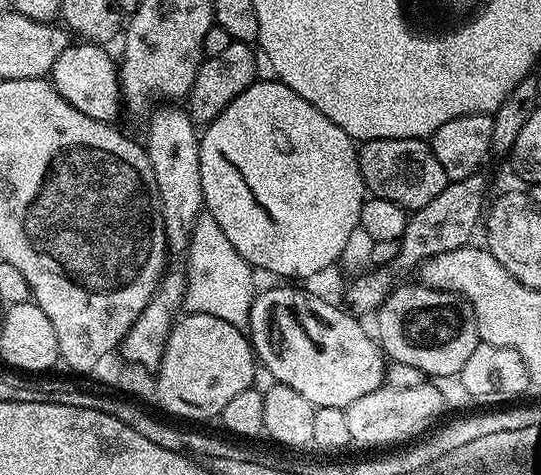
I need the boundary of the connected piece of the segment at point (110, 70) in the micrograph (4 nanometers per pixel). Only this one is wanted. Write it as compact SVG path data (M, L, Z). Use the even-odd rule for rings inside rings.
M71 42L70 46L64 49L64 53L61 53L56 60L52 72L52 82L60 93L60 97L64 97L64 101L68 101L68 105L80 109L80 113L84 113L84 117L92 117L101 123L113 124L118 110L121 112L124 107L122 80L115 56L113 59L106 51L109 50L97 43Z

